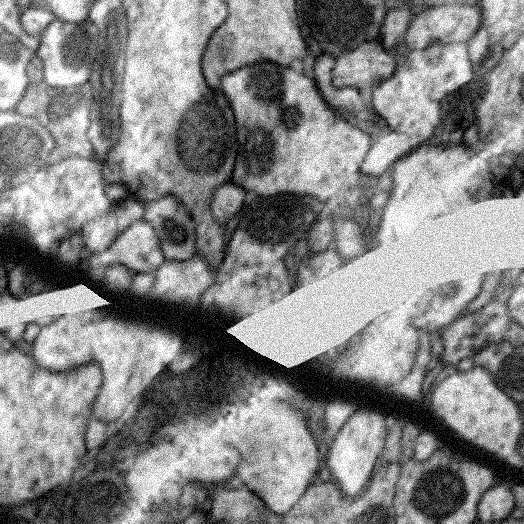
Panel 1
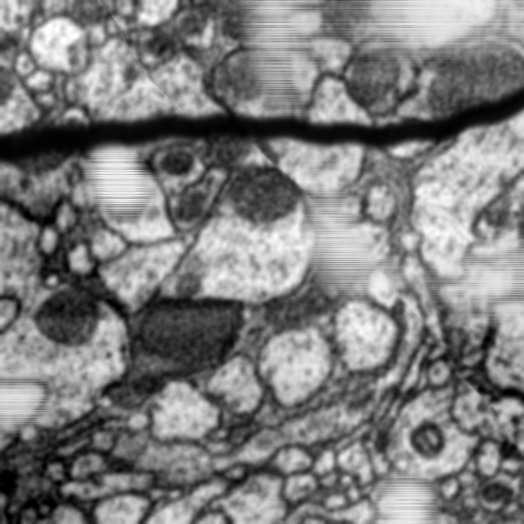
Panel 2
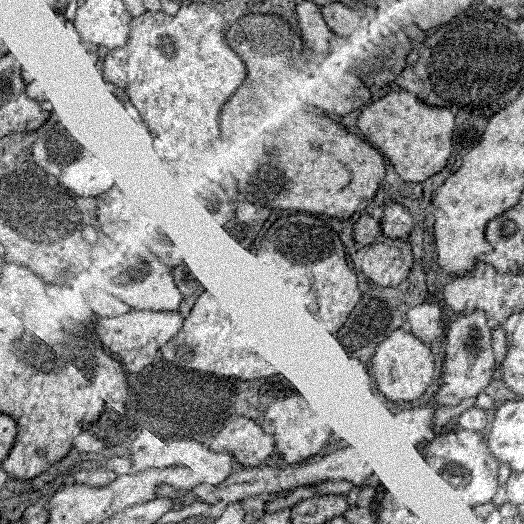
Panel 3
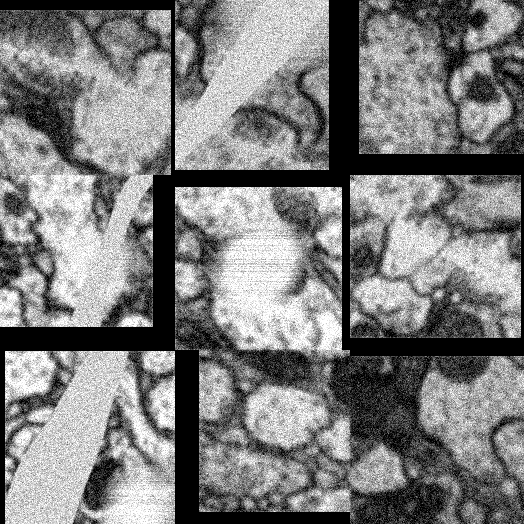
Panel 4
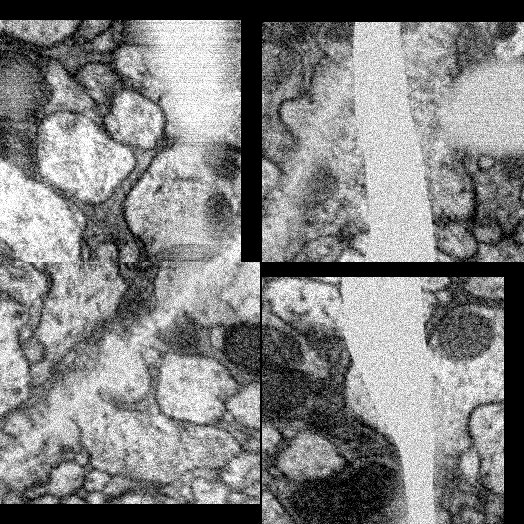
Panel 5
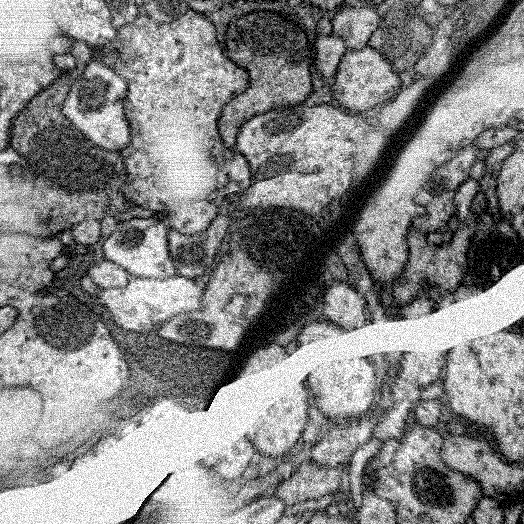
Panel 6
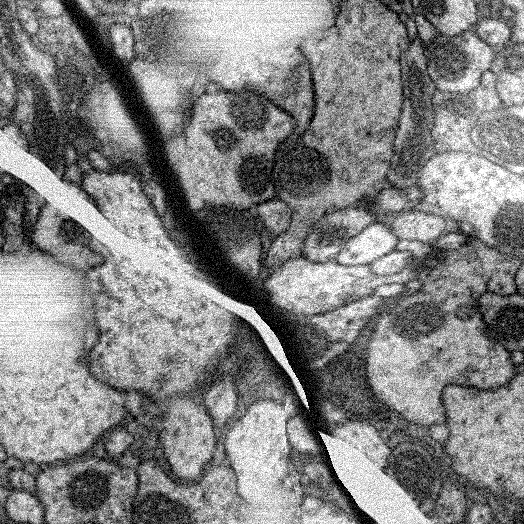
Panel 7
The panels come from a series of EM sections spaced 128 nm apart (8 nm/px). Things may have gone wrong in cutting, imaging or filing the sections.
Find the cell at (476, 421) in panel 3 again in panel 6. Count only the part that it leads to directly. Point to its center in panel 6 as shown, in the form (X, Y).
(426, 414)

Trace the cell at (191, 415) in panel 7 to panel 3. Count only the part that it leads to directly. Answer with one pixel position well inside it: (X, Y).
(402, 366)

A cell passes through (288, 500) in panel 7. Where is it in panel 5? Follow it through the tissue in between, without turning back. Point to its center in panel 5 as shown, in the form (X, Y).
(147, 445)

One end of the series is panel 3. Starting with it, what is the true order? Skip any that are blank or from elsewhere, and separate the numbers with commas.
3, 2, 6, 4, 5, 1, 7

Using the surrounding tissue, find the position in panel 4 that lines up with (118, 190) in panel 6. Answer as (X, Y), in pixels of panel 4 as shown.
(444, 196)

